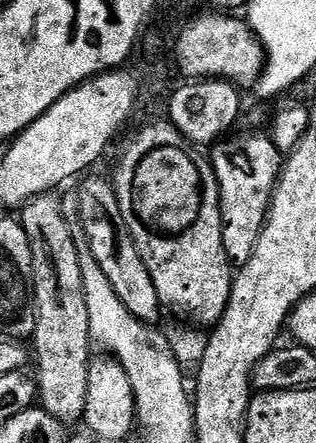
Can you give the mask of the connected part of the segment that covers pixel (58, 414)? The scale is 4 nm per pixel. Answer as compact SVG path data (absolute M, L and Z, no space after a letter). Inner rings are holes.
M54 194L32 197L20 209L20 223L24 234L28 234L28 246L32 250L30 272L36 314L32 345L38 351L37 399L52 418L73 426L86 414L92 341L78 257L80 244L74 241L74 232L56 197Z

